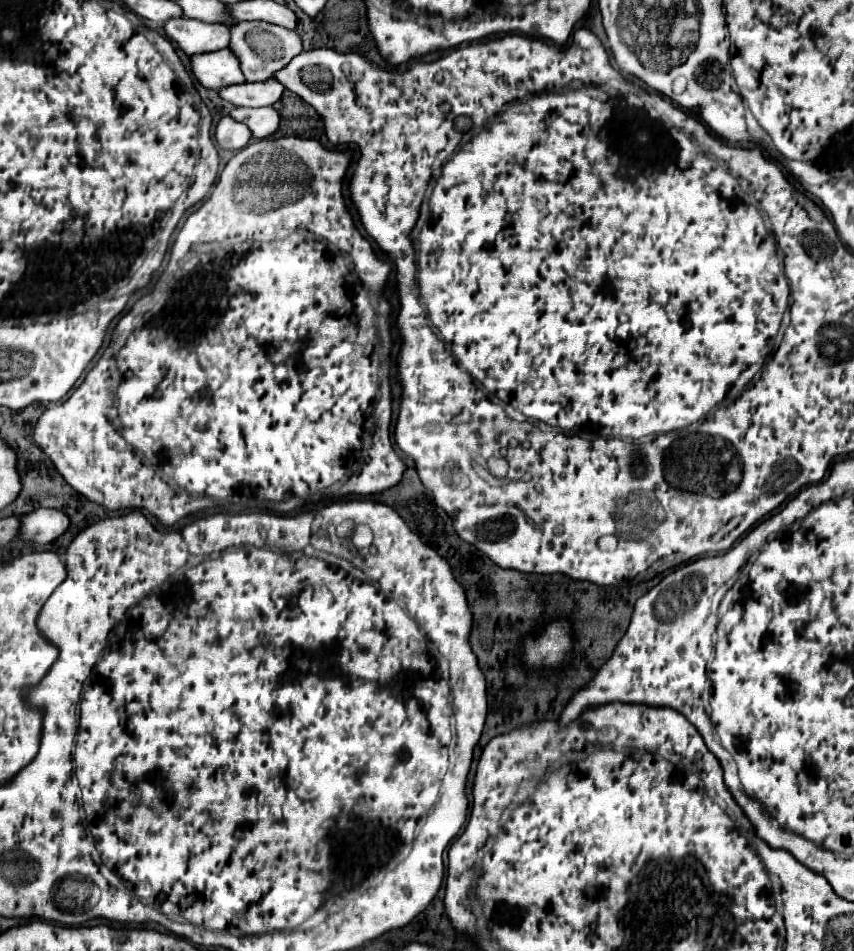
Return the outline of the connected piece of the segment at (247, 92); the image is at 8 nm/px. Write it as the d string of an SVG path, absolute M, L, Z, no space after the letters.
M275 79L255 81L255 83L237 83L219 89L219 97L237 105L237 107L265 107L279 101L283 85Z

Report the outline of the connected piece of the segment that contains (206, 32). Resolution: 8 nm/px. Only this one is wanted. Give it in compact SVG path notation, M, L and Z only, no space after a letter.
M171 17L163 25L165 35L177 43L181 51L191 53L207 53L215 49L227 47L229 29L221 23L205 23L191 17Z

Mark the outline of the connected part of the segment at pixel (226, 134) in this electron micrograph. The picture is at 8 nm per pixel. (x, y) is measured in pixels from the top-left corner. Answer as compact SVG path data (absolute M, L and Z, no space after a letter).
M229 115L221 117L217 127L215 127L215 141L223 147L223 149L243 149L251 139L251 131L247 129L247 125L233 121Z

